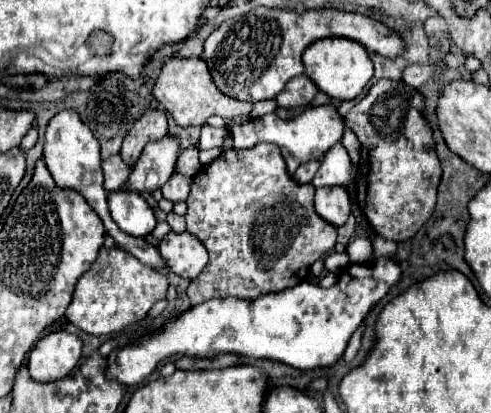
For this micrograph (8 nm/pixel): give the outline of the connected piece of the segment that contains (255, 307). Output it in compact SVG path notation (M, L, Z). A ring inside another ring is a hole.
M378 257L370 261L370 265L350 265L328 289L312 283L300 283L294 285L294 289L268 293L256 301L242 301L236 297L204 301L168 321L162 331L146 335L132 347L112 353L106 377L126 385L142 383L142 379L146 379L156 365L170 355L212 359L220 353L236 353L280 361L300 371L332 367L344 355L350 337L366 319L370 309L374 309L378 301L382 301L388 291L400 283L400 279L400 267L390 257Z

